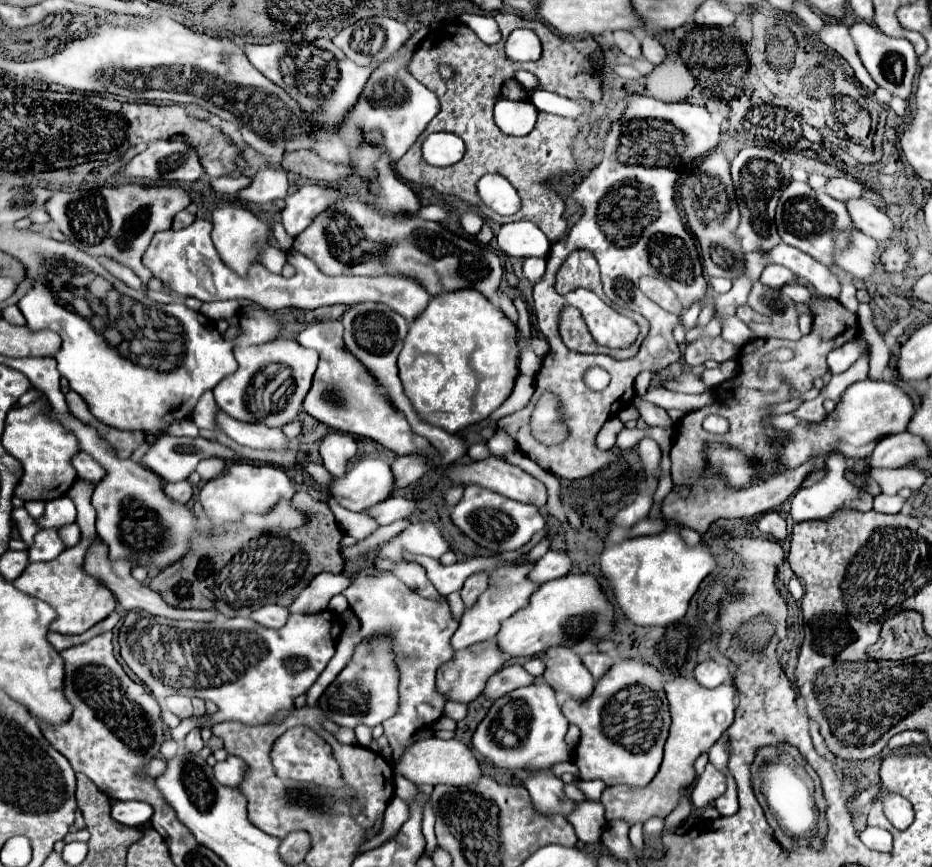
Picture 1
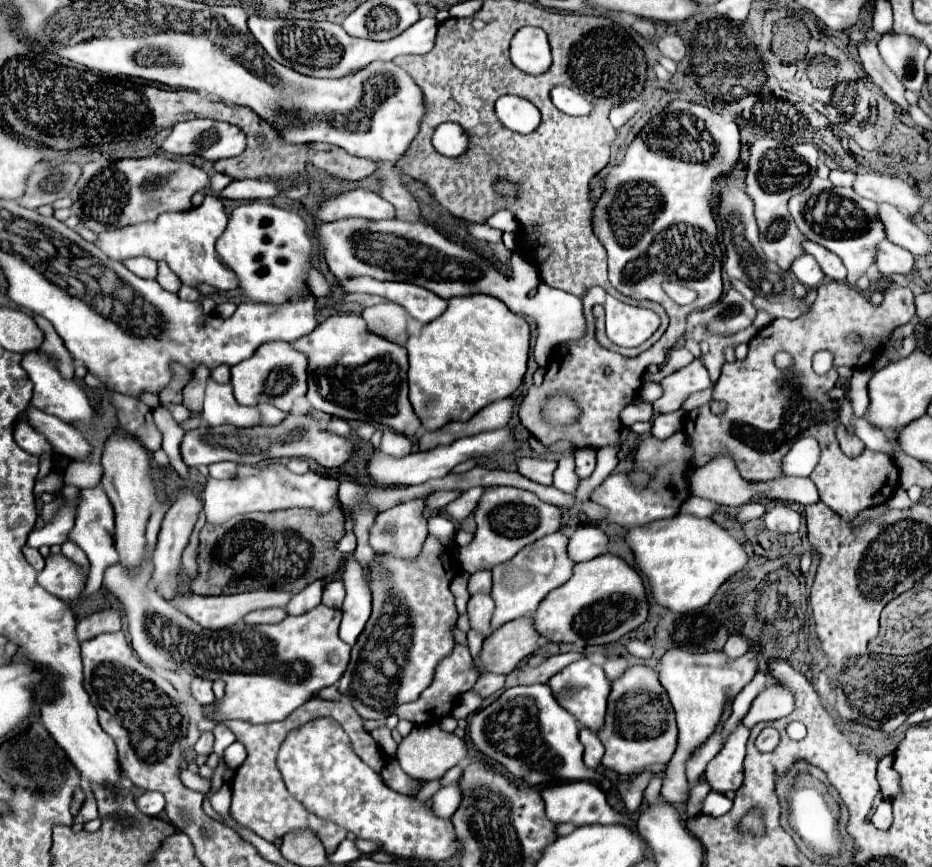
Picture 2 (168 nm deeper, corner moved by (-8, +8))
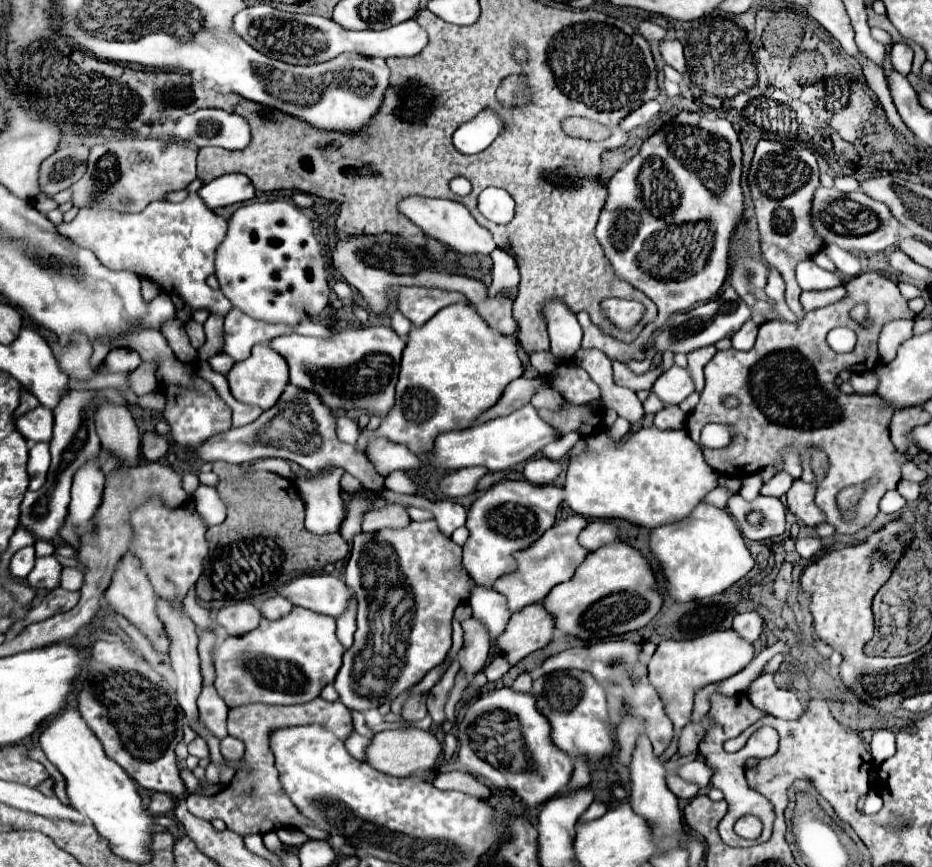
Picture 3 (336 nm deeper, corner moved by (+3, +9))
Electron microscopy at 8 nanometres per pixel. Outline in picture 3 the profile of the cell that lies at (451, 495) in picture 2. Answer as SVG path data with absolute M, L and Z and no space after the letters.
M475 466L475 468L461 468L461 470L455 470L451 472L449 476L445 476L441 482L439 482L439 490L441 494L445 494L447 498L461 498L461 496L467 496L475 490L475 484L477 480L487 474L489 470L483 468L483 466Z

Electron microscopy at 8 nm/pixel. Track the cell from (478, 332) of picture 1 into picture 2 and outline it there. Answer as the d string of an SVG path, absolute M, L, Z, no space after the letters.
M466 295L448 301L448 309L424 325L418 335L412 335L406 343L410 369L410 403L426 431L436 431L450 421L472 419L474 413L494 403L496 399L510 397L522 383L526 373L528 349L530 349L530 329L524 317L514 315L502 301L490 295Z

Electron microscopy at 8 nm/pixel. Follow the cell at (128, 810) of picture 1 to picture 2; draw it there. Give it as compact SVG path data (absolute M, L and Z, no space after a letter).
M146 791L146 793L142 793L142 795L136 799L136 805L138 805L138 809L140 809L144 815L156 817L156 815L160 815L160 811L164 809L164 797L162 797L162 793Z

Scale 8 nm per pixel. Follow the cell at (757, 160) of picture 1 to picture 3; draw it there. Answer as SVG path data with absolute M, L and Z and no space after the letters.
M759 140L747 178L749 178L749 190L759 224L761 254L783 276L789 290L785 294L785 302L789 304L797 320L801 320L805 316L805 310L801 308L799 302L801 288L797 286L795 280L795 264L799 260L813 256L823 246L823 242L819 242L819 238L809 226L811 198L819 184L817 160L809 148L785 148L783 144L771 144L767 140Z

